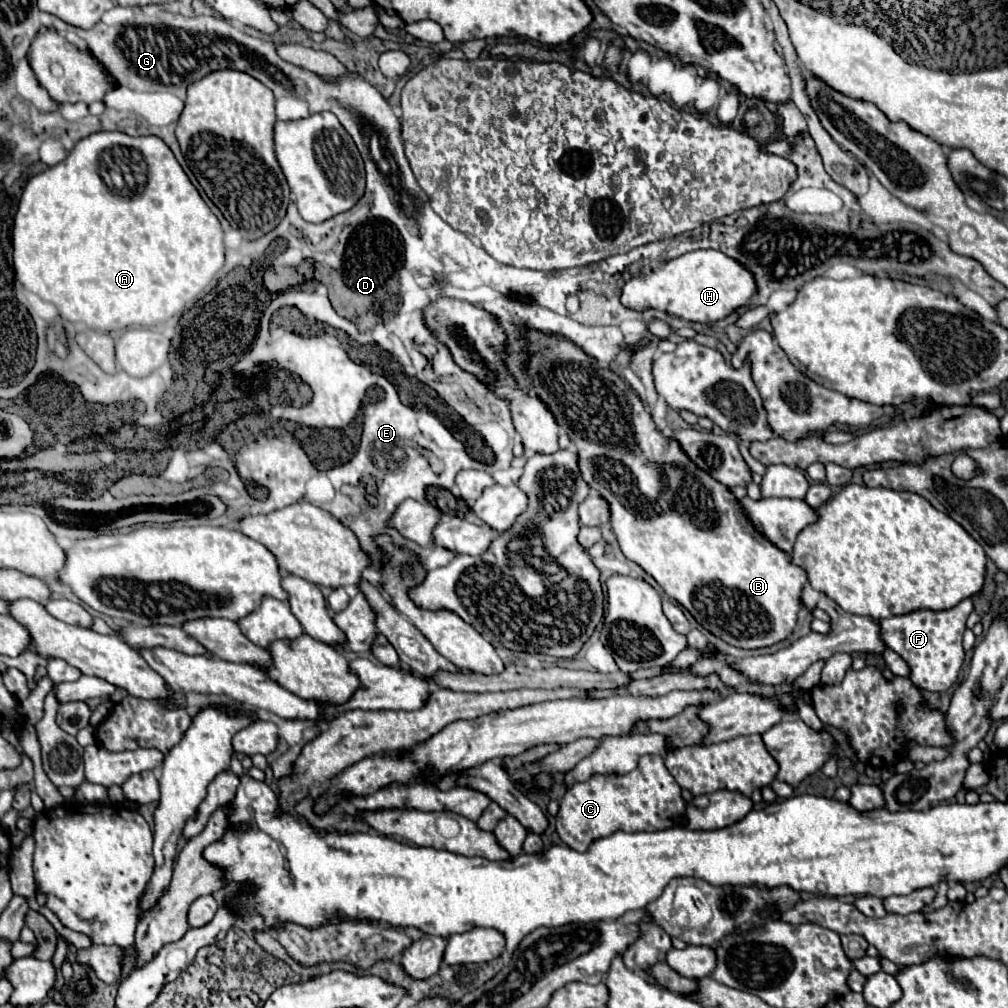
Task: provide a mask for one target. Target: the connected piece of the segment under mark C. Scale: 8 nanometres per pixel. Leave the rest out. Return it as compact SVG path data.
M643 755L639 759L637 769L627 773L627 775L595 775L585 783L575 783L573 787L569 787L565 797L561 799L555 825L557 825L559 837L565 845L569 845L575 851L587 851L587 847L595 839L607 837L615 831L627 831L627 833L661 831L661 829L679 825L675 821L675 817L683 815L683 811L685 811L685 801L681 799L681 787L677 785L677 781L667 771L663 759L659 759L659 755Z

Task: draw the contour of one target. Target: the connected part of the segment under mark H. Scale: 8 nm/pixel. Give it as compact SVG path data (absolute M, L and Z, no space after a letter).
M703 249L691 251L677 259L667 261L663 267L653 269L649 275L637 275L629 279L621 289L621 303L633 311L657 309L667 315L711 325L741 305L749 305L751 295L755 293L755 281L749 271L743 271L739 263L727 259L721 251Z

